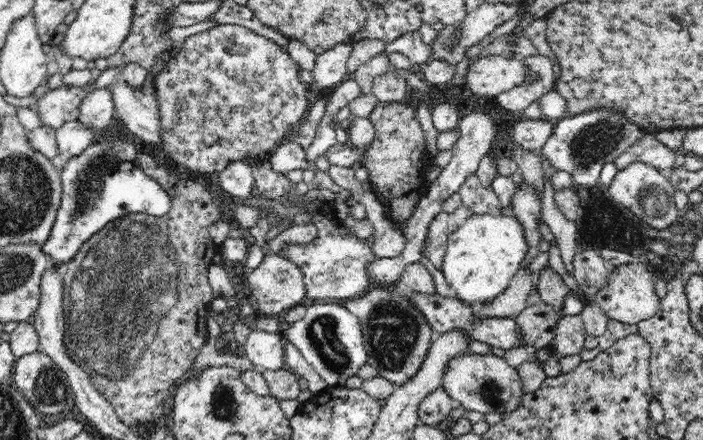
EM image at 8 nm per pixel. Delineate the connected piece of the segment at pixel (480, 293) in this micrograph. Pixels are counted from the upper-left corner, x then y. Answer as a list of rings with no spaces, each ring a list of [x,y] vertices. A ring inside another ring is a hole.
[[[506,209],[498,215],[474,213],[448,237],[441,273],[458,299],[477,307],[508,288],[528,247],[522,225]]]

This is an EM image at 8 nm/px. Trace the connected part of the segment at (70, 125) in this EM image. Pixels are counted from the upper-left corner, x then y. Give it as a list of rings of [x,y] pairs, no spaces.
[[[78,119],[62,124],[56,132],[56,145],[60,156],[75,157],[92,144],[99,134],[92,128],[81,124]]]

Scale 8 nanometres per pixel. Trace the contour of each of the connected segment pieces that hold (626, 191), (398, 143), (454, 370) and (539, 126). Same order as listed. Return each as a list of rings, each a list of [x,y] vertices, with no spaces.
[[[634,162],[622,168],[614,176],[612,184],[608,186],[608,194],[612,199],[632,210],[638,218],[658,230],[668,228],[678,218],[680,211],[674,203],[674,185],[670,182],[667,172],[662,172],[656,167]]]
[[[379,101],[368,120],[376,130],[376,136],[366,148],[362,165],[367,168],[373,192],[376,192],[378,200],[386,207],[390,219],[402,231],[403,224],[412,216],[414,208],[429,187],[426,178],[432,166],[436,166],[434,157],[425,152],[425,134],[417,119],[416,103],[413,101]]]
[[[466,354],[455,357],[442,376],[442,388],[462,408],[476,410],[482,414],[498,412],[504,414],[516,410],[523,400],[523,385],[520,373],[500,356]]]
[[[544,119],[523,121],[513,124],[505,136],[507,144],[517,144],[524,150],[537,152],[552,136],[552,124]]]

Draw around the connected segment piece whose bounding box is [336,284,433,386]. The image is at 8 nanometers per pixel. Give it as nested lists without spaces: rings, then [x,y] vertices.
[[[400,284],[373,286],[361,297],[346,301],[336,301],[338,305],[344,305],[348,311],[360,320],[361,332],[365,350],[367,351],[367,364],[370,364],[377,372],[377,376],[384,377],[388,382],[396,386],[406,384],[413,374],[416,374],[426,360],[431,346],[432,329],[426,321],[422,311],[414,305],[414,301],[408,297],[408,290]]]

